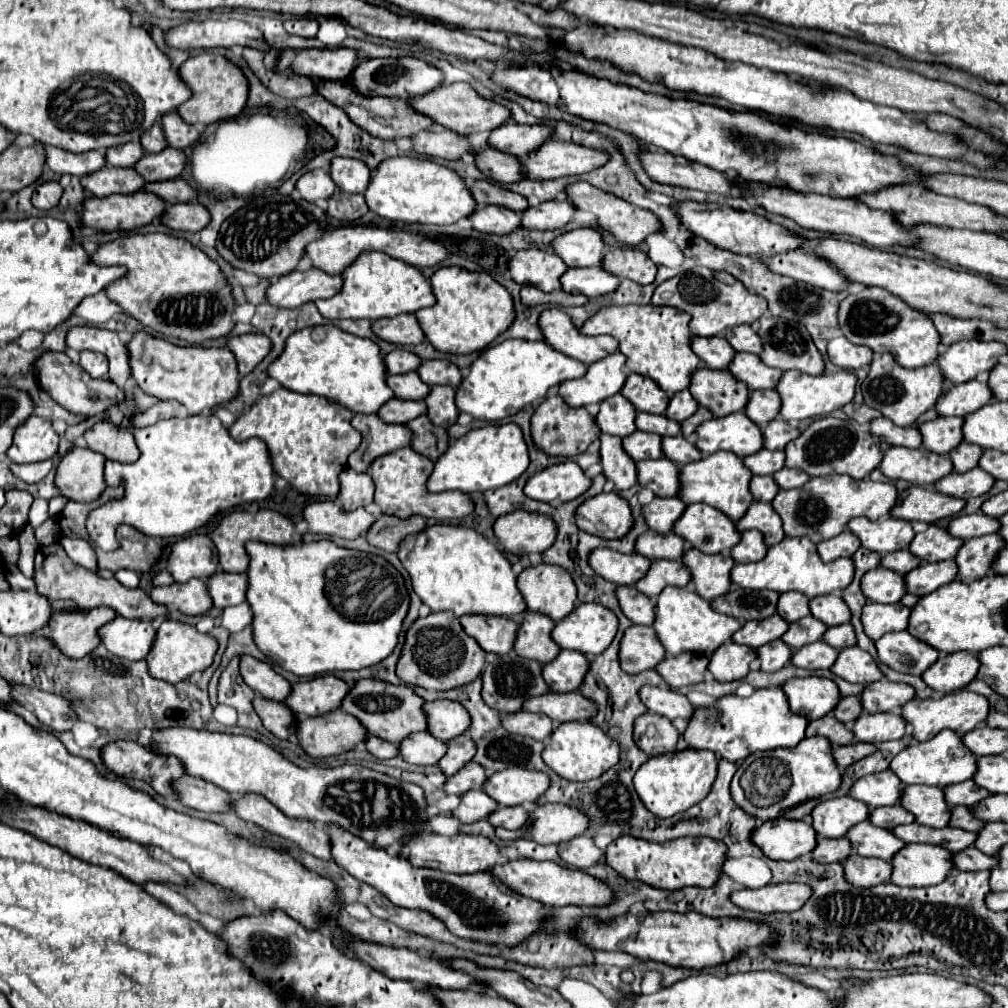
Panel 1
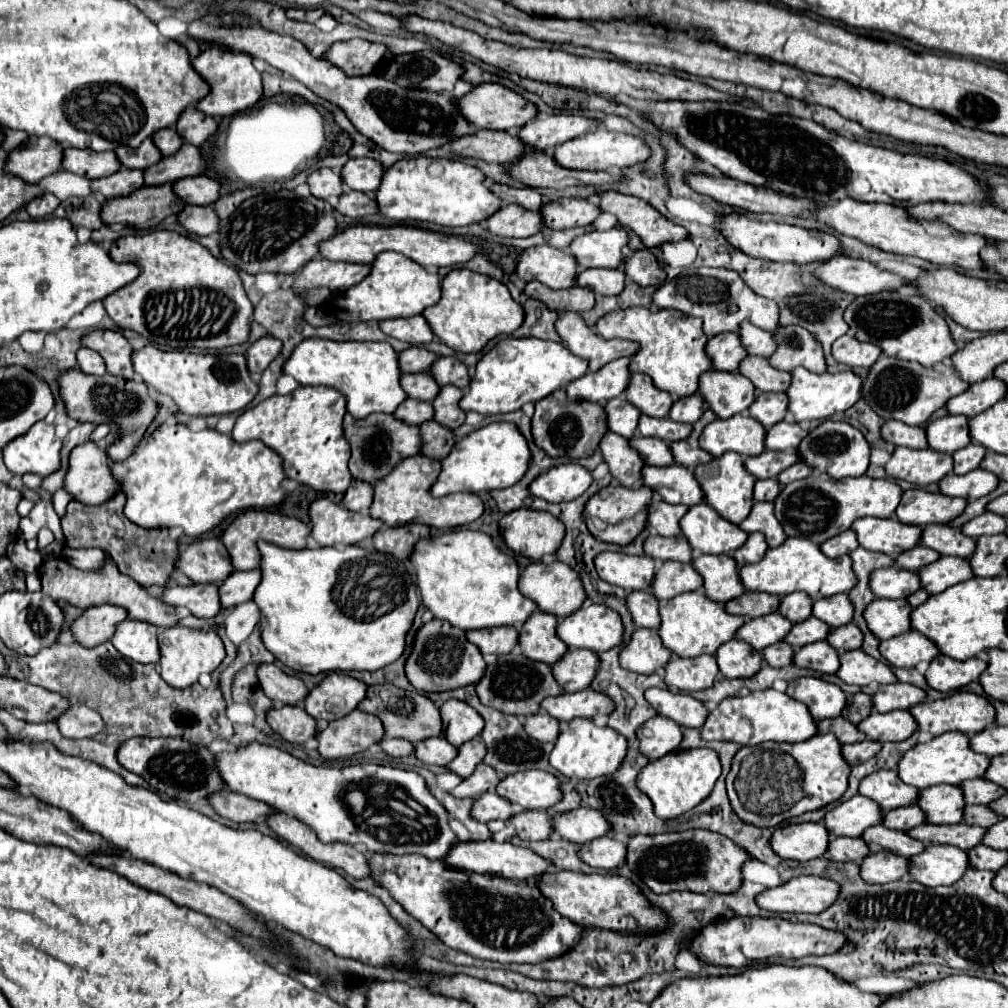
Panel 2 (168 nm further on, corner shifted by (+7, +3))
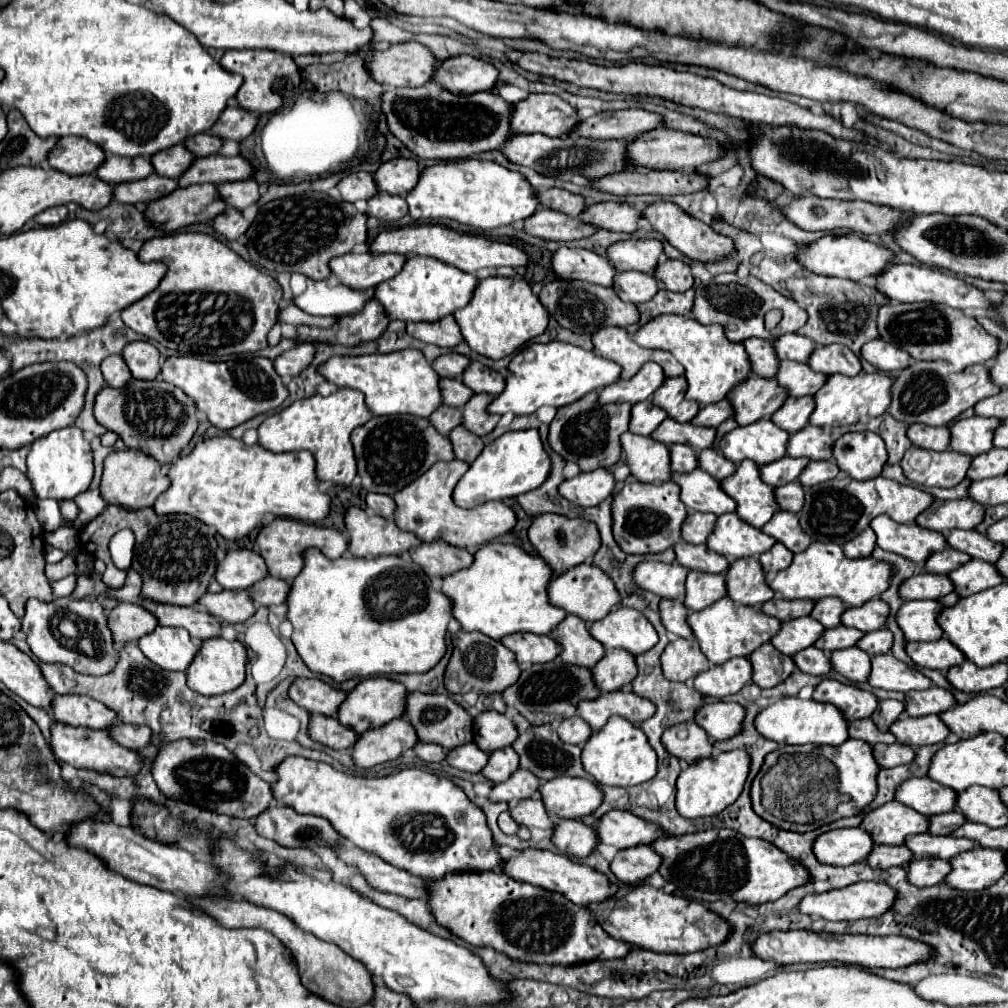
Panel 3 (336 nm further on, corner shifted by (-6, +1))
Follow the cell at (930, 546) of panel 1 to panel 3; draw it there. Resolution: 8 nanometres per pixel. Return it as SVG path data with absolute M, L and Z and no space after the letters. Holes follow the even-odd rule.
M953 530L947 536L947 542L951 548L961 550L973 558L981 558L991 564L995 564L1005 550L1005 544L993 542L987 534L981 534L977 530Z

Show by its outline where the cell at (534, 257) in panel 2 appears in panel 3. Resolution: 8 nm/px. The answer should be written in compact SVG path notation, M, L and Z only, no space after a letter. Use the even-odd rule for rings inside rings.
M559 248L553 256L553 270L559 278L585 280L585 282L593 282L599 286L611 286L615 274L617 274L617 270L613 268L613 264L609 262L607 256L599 256L597 252L587 250L587 248Z

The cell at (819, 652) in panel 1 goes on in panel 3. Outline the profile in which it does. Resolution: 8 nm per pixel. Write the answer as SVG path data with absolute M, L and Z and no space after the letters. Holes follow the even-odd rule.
M855 646L833 652L831 664L833 670L837 670L839 674L853 682L867 682L867 676L871 674L871 656Z

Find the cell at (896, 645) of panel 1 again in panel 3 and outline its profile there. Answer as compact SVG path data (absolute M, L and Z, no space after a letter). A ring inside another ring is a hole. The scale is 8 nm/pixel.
M947 638L935 642L909 642L907 652L917 666L935 668L941 672L947 672L947 668L953 668L965 660L963 652L959 652L959 648L955 648L955 644Z

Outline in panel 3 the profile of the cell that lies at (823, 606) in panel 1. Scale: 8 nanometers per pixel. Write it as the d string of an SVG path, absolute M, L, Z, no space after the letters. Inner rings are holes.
M875 598L863 604L861 608L847 608L843 612L843 624L853 626L861 632L873 632L885 626L887 614L889 614L889 604L881 598Z

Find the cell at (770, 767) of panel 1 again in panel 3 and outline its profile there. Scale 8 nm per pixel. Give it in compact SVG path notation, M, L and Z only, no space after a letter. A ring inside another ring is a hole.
M849 738L845 744L841 744L841 746L813 746L811 750L807 750L807 748L791 748L791 750L795 750L795 752L791 752L791 754L781 754L779 756L779 762L775 764L775 766L771 766L769 768L769 772L761 778L761 782L757 784L757 792L751 792L751 798L753 798L753 810L763 818L763 820L767 820L767 822L771 822L773 826L777 826L777 828L781 828L781 830L793 830L793 832L811 832L811 830L817 830L817 828L821 828L821 826L825 826L825 824L829 824L829 822L835 822L835 820L839 820L839 818L845 818L845 816L855 816L855 814L859 814L865 806L869 806L871 802L873 802L873 798L875 798L875 794L877 794L877 774L879 774L879 764L877 764L877 760L875 760L875 756L873 756L873 746L869 746L867 742L863 742L863 740L853 740L853 738Z

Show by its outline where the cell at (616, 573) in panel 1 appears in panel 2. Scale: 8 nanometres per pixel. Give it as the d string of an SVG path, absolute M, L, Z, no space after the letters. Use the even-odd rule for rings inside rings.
M604 552L594 560L598 576L614 586L632 590L646 590L656 572L656 562L650 556L628 556L622 552Z

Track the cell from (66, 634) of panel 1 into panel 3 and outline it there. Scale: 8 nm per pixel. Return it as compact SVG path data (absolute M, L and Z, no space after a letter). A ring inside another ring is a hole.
M119 602L109 614L109 628L113 632L115 644L135 642L141 636L153 632L157 628L157 618L147 608L131 602Z

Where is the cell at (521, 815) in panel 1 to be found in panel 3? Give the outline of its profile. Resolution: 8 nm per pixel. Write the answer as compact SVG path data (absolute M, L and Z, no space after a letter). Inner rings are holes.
M561 820L553 830L553 844L563 854L587 858L597 850L599 838L595 828L585 826L581 820Z

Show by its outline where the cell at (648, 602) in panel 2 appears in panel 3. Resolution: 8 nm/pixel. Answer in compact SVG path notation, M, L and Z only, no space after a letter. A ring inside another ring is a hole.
M661 600L659 610L661 610L661 620L669 632L689 640L695 638L691 636L691 626L687 624L689 610L679 600Z

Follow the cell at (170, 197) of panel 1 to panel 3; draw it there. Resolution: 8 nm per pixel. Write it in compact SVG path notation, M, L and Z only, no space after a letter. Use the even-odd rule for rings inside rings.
M253 178L251 180L241 180L241 182L221 184L219 194L227 204L231 204L233 208L239 208L239 210L245 210L247 206L255 204L261 198L259 184Z

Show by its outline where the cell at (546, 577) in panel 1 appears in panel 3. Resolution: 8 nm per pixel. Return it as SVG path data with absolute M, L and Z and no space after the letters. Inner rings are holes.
M579 564L577 568L571 568L565 574L551 580L549 600L551 600L551 604L563 608L569 614L579 616L585 622L595 622L595 620L605 618L613 608L617 608L621 602L621 596L619 596L619 590L615 588L613 580L601 568L597 568L593 564Z

